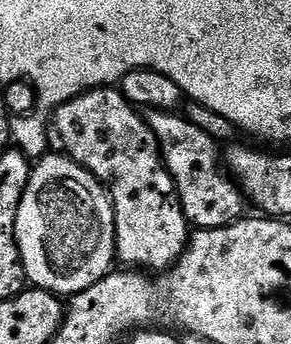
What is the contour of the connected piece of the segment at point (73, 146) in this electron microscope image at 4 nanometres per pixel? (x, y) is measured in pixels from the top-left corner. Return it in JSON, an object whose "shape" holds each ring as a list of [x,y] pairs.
{"shape":[[[120,88],[92,89],[52,110],[47,124],[50,150],[54,154],[64,154],[71,158],[105,186],[115,215],[116,260],[122,266],[140,267],[145,271],[172,269],[173,264],[185,254],[185,248],[189,245],[191,226],[181,210],[173,176],[169,174],[165,161],[161,158],[161,144],[155,139],[151,127],[137,106],[121,94]]]}

